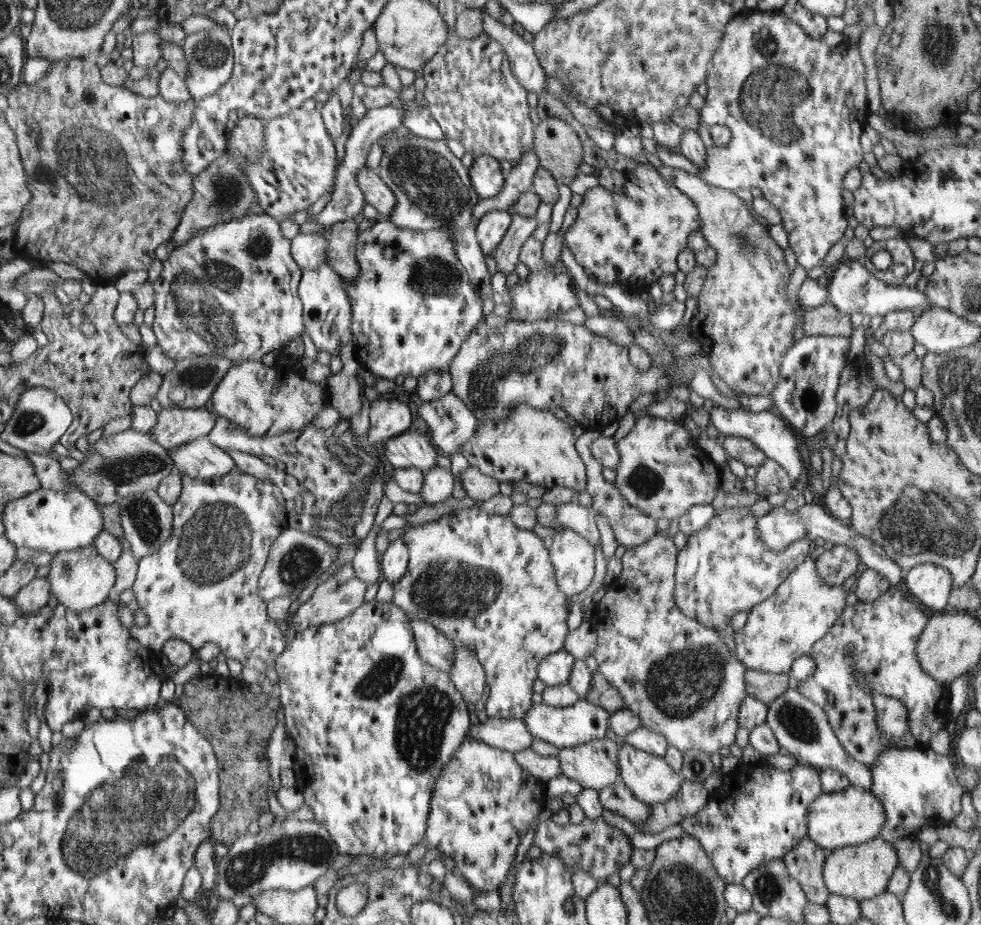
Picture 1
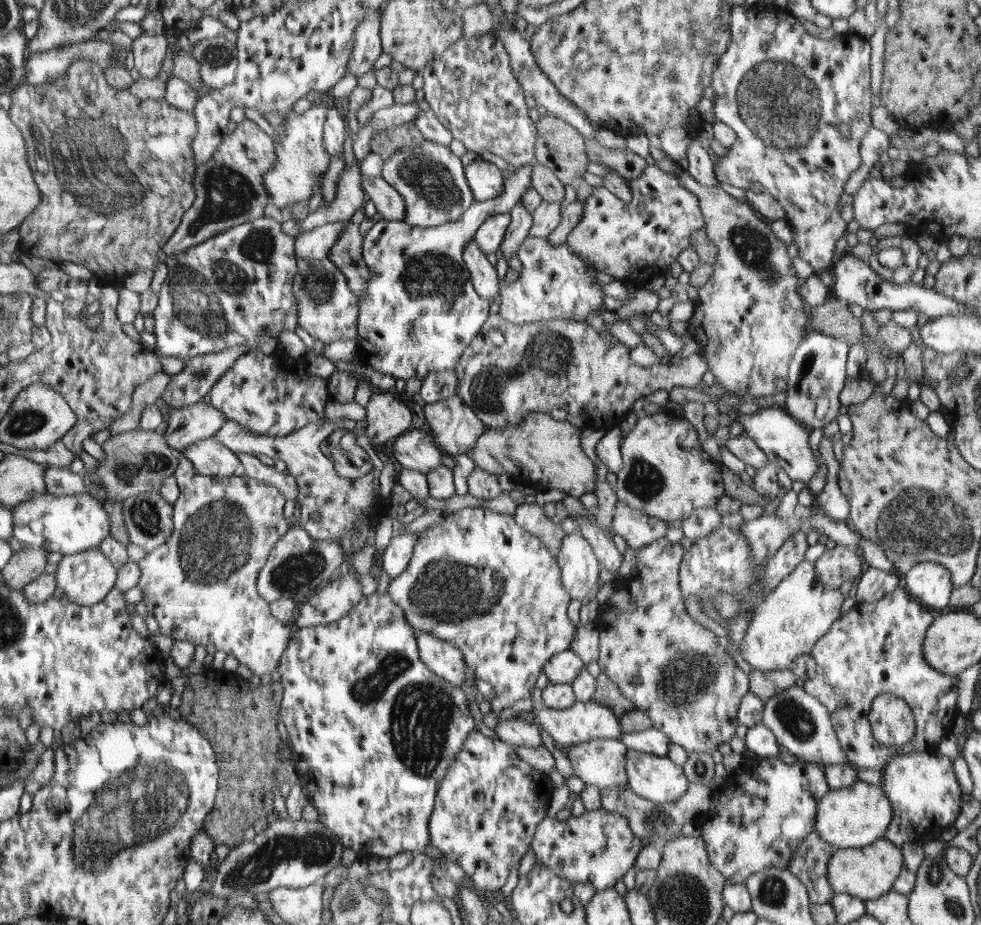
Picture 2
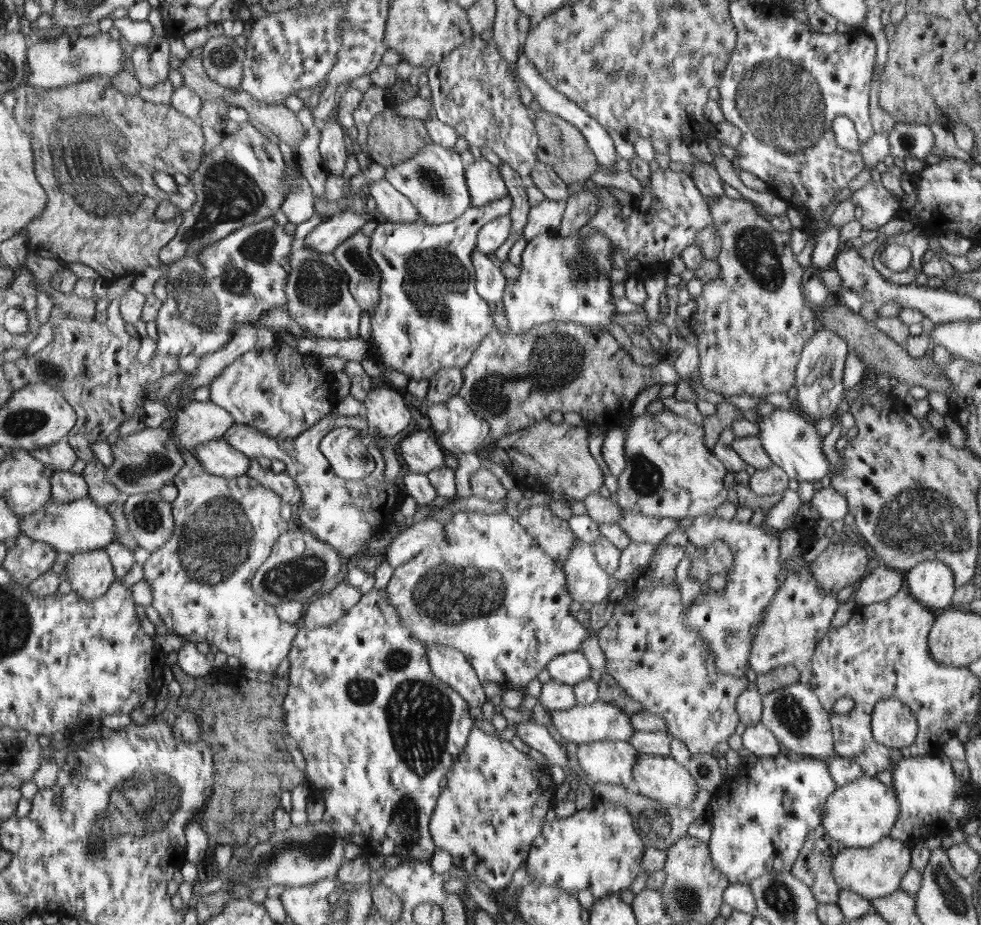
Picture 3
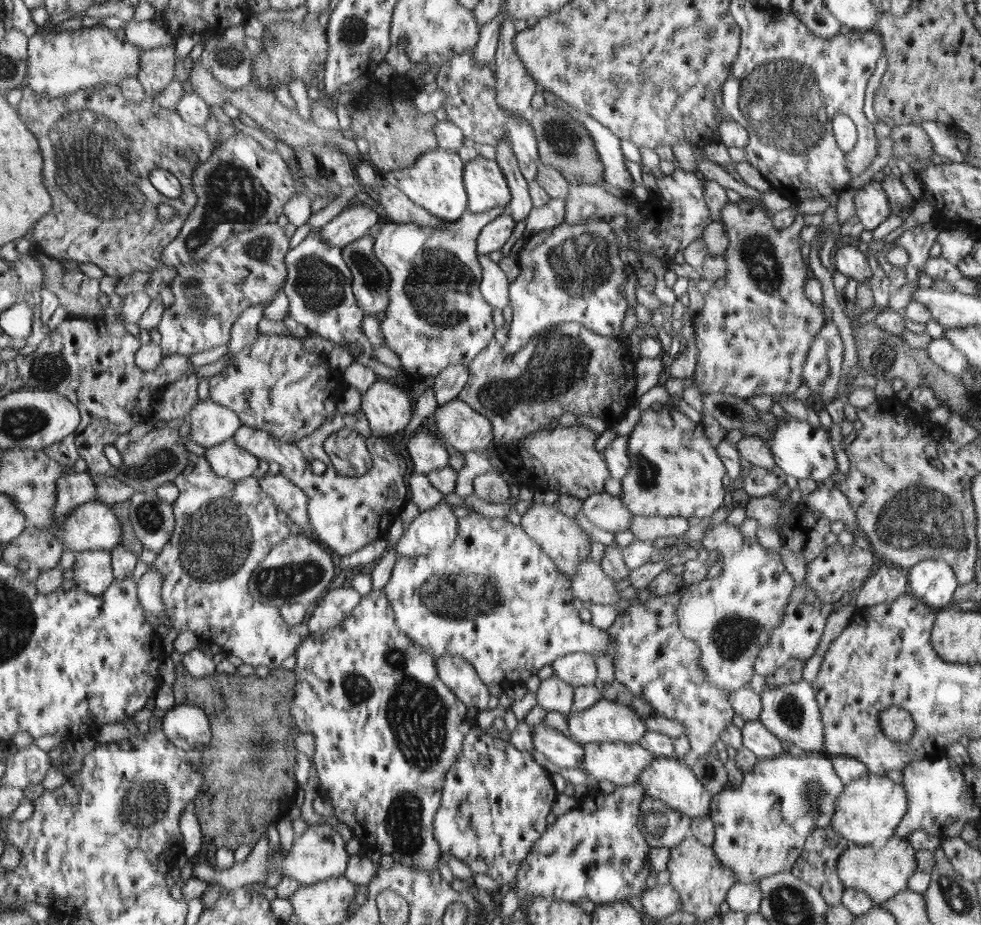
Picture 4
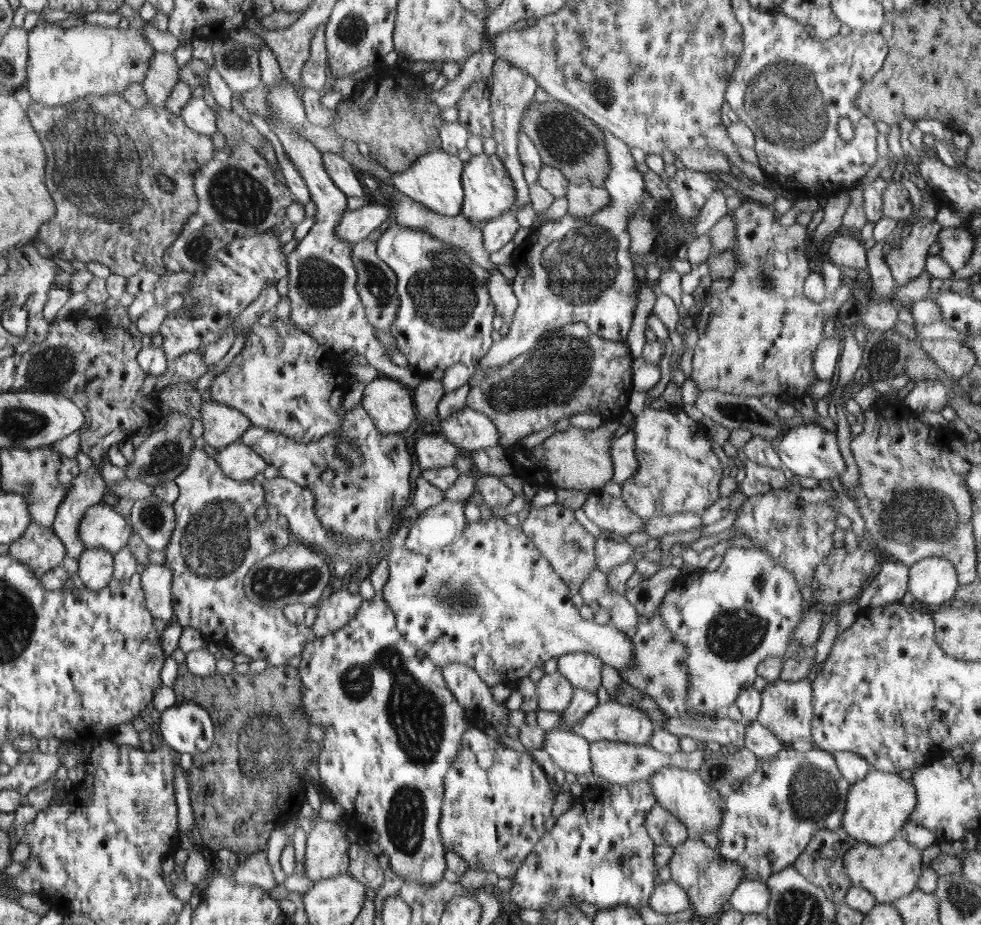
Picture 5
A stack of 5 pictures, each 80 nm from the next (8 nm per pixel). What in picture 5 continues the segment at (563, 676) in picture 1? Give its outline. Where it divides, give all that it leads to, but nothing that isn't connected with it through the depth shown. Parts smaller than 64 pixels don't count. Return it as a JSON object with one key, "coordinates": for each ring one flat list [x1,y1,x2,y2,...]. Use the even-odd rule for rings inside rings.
{"coordinates":[[568,653,558,657,558,668,575,689,598,693,603,677,603,661,592,653]]}

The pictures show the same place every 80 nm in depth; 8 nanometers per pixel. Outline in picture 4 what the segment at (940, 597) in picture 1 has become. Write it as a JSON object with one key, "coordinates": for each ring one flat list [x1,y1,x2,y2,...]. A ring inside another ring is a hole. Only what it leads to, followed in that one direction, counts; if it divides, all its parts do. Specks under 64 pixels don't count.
{"coordinates":[[926,559,907,570,908,593,930,607,949,608,955,603,956,576,942,559]]}

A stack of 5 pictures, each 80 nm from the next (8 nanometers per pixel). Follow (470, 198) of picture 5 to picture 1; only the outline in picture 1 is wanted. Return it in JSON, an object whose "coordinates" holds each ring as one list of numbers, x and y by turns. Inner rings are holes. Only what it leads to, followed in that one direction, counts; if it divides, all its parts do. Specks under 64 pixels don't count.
{"coordinates":[[479,155,473,160,471,167,471,182,485,199,498,196,505,184,498,166,498,160,489,155]]}

